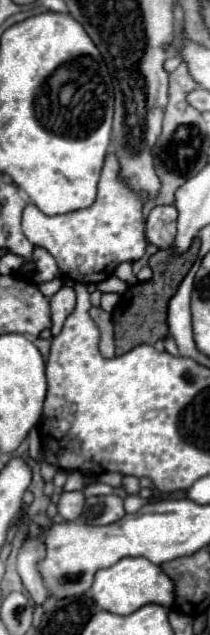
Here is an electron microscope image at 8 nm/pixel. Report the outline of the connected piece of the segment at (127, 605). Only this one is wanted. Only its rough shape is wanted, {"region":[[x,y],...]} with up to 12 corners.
{"region":[[146,557],[96,571],[90,595],[116,615],[170,605],[170,579]]}

